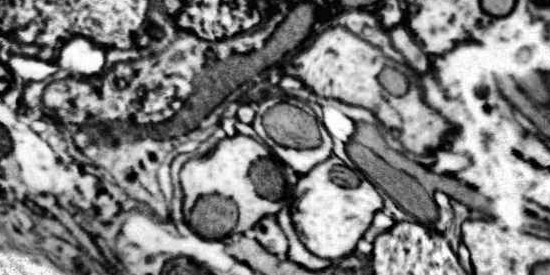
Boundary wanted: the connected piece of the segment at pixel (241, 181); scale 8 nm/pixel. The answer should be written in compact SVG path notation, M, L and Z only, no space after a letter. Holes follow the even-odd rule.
M236 134L232 138L222 138L212 152L208 152L206 156L202 158L192 158L188 160L182 170L180 170L180 180L182 180L182 190L184 190L184 214L188 216L192 206L196 204L196 200L200 196L208 196L208 194L220 194L224 198L232 198L238 206L238 232L246 232L250 230L252 226L256 226L256 222L268 214L276 214L282 204L280 202L272 202L272 200L280 200L286 192L286 184L284 180L280 178L266 178L266 176L260 176L256 182L256 188L258 192L264 196L260 196L248 176L248 170L252 166L254 160L258 158L264 158L264 156L270 156L270 150L268 146L248 138L248 136L242 136L242 134ZM270 198L270 200L266 200Z

